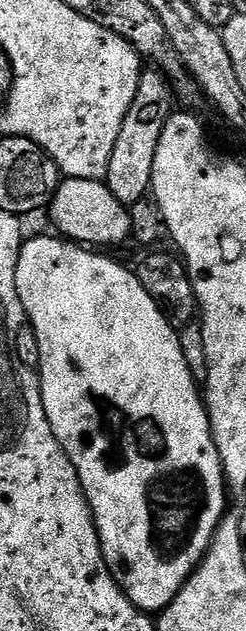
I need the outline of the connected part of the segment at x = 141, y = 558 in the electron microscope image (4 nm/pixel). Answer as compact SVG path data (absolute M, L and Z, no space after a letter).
M61 236L34 237L23 244L20 259L16 267L16 287L26 309L29 328L33 329L38 340L37 364L40 368L42 382L42 398L44 411L48 415L48 423L52 423L52 431L64 447L72 467L76 467L86 502L94 512L94 526L98 529L98 538L102 544L102 554L110 573L122 588L122 594L127 597L137 609L147 615L157 614L167 609L176 599L176 595L186 586L186 580L197 571L206 552L214 544L214 532L218 524L228 512L228 486L226 472L222 470L220 451L214 442L210 430L210 412L206 409L203 390L200 382L193 377L189 369L188 360L181 350L179 330L175 328L169 317L163 313L162 308L144 291L138 282L137 276L130 273L122 265L117 265L110 257L101 257L101 252L90 247L83 247Z

